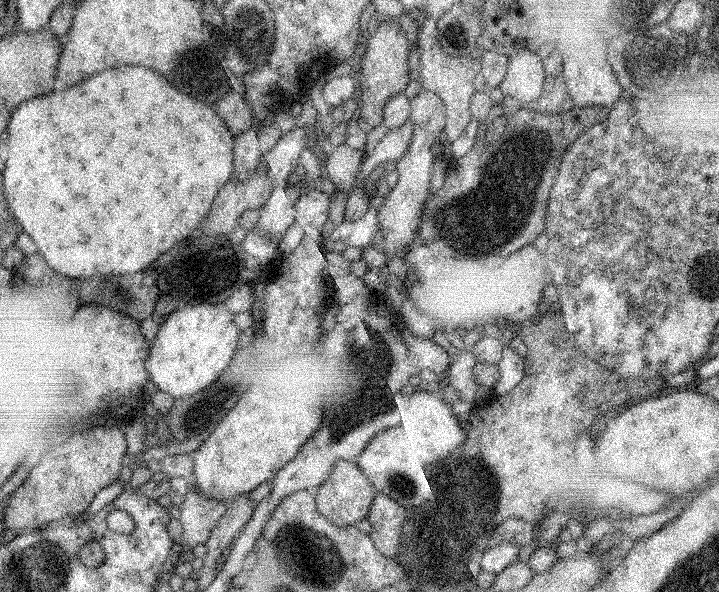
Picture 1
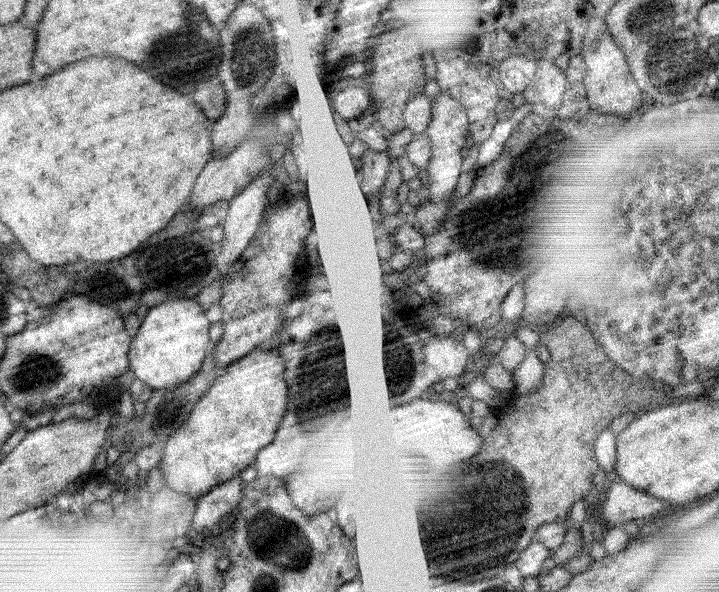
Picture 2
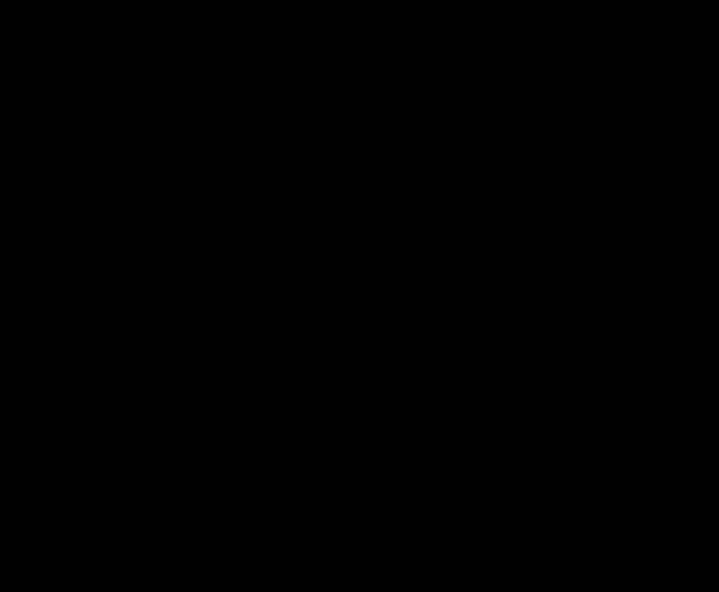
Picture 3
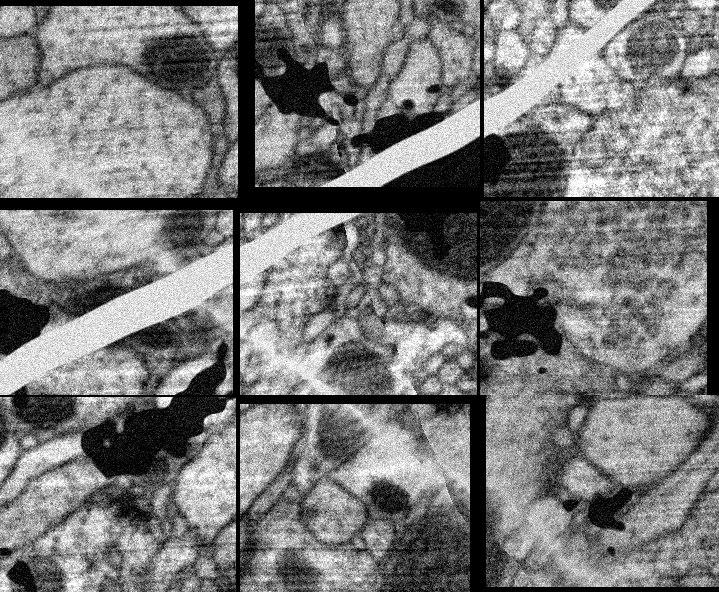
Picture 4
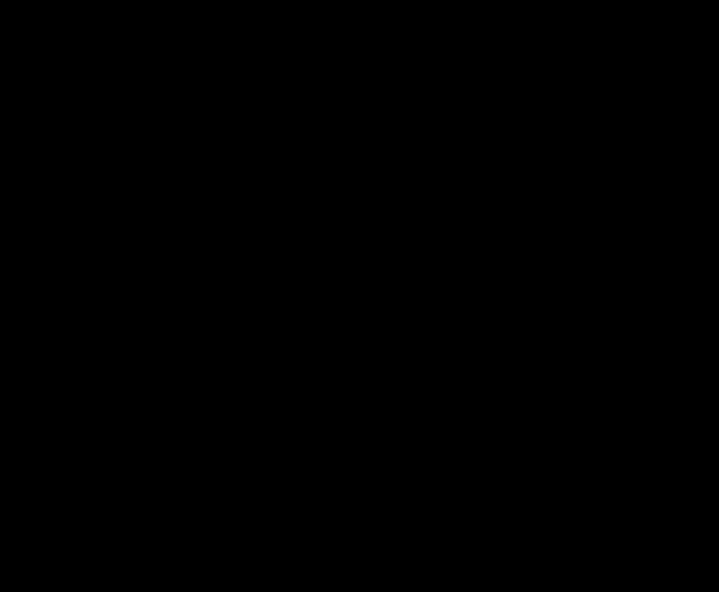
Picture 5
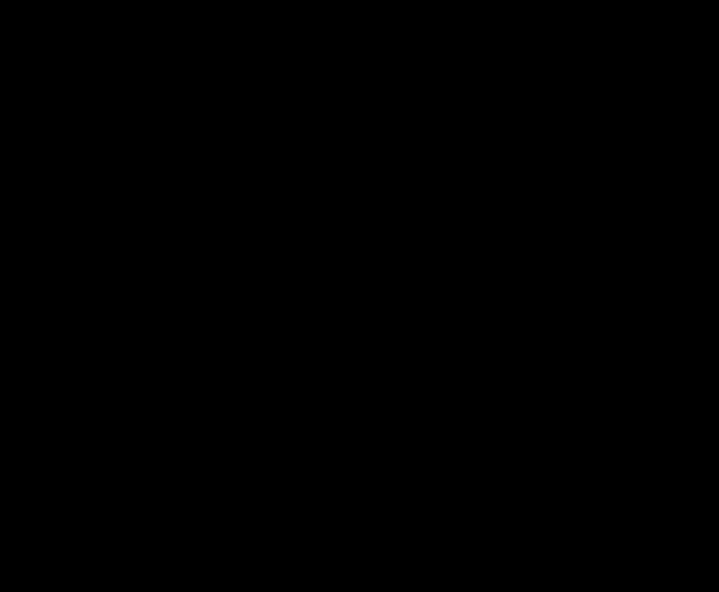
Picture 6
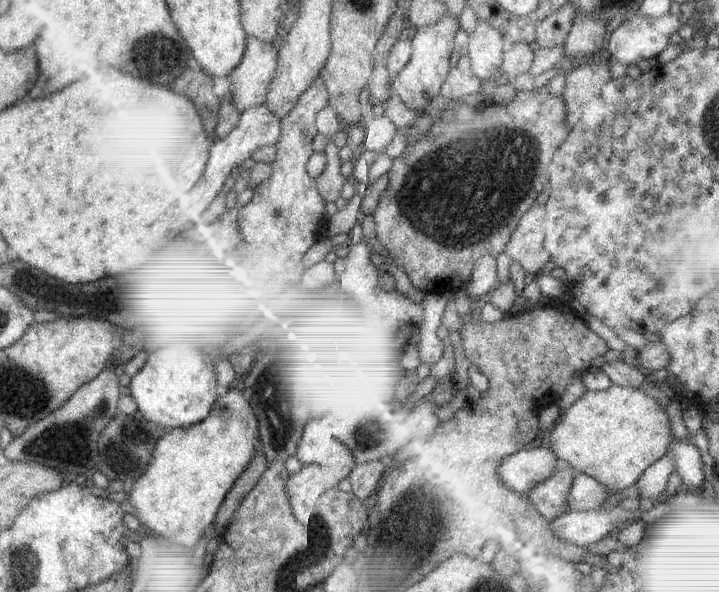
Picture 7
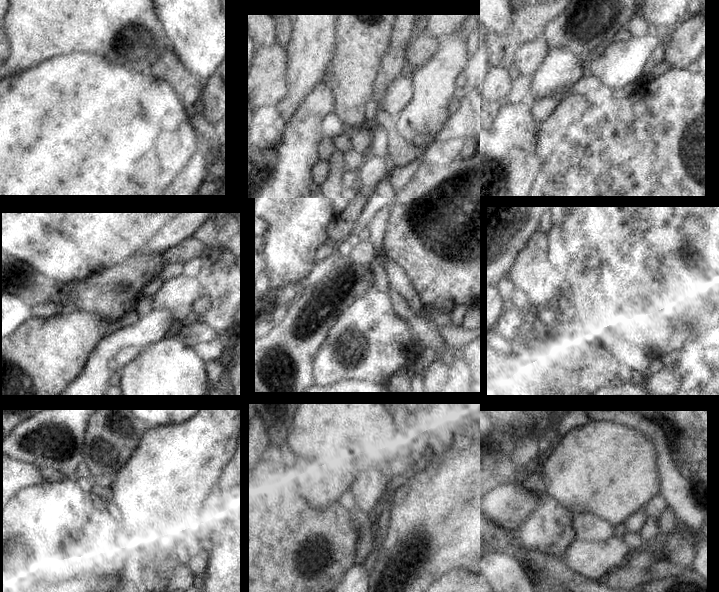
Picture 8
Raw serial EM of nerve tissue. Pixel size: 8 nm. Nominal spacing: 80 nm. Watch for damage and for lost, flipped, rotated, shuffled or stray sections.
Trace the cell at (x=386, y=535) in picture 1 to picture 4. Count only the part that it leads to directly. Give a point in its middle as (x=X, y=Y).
(x=379, y=536)

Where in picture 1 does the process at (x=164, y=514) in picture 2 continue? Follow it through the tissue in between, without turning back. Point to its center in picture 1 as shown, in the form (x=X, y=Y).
(x=198, y=514)

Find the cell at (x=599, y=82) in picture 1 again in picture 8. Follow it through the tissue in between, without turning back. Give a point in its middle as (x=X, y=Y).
(x=566, y=114)

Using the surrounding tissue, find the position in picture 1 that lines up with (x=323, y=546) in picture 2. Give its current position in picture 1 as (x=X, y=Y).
(x=351, y=555)

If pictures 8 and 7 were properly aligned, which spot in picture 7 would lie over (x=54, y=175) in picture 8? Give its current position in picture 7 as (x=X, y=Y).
(x=79, y=198)

